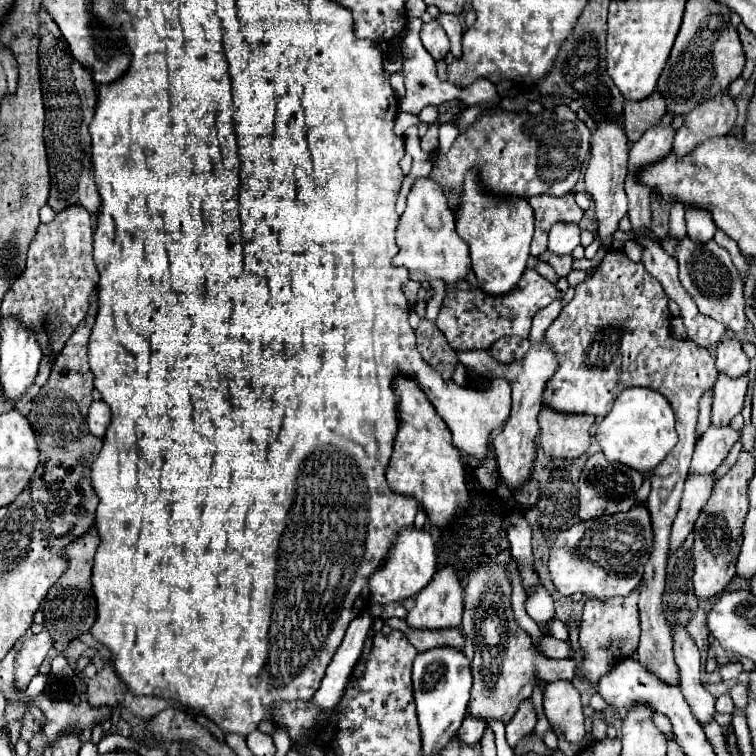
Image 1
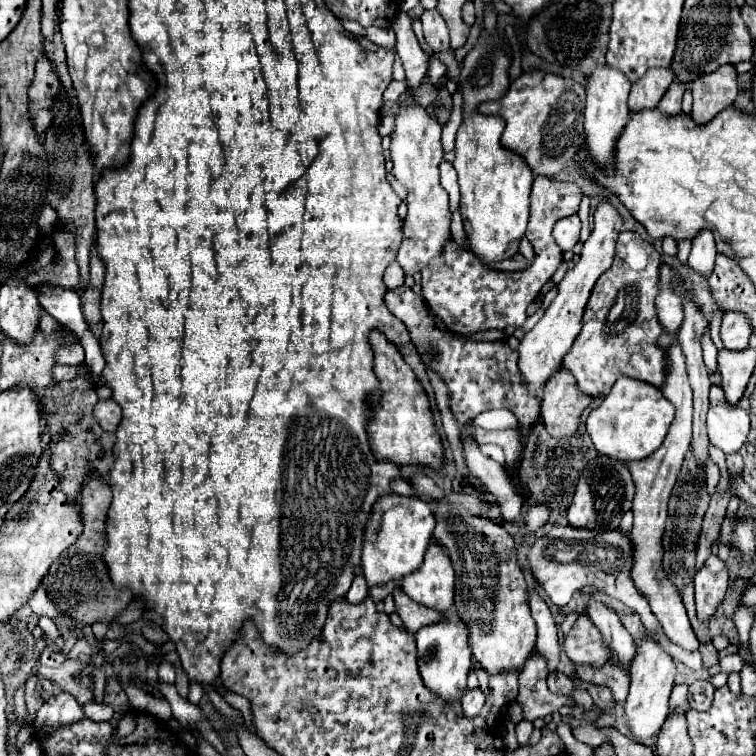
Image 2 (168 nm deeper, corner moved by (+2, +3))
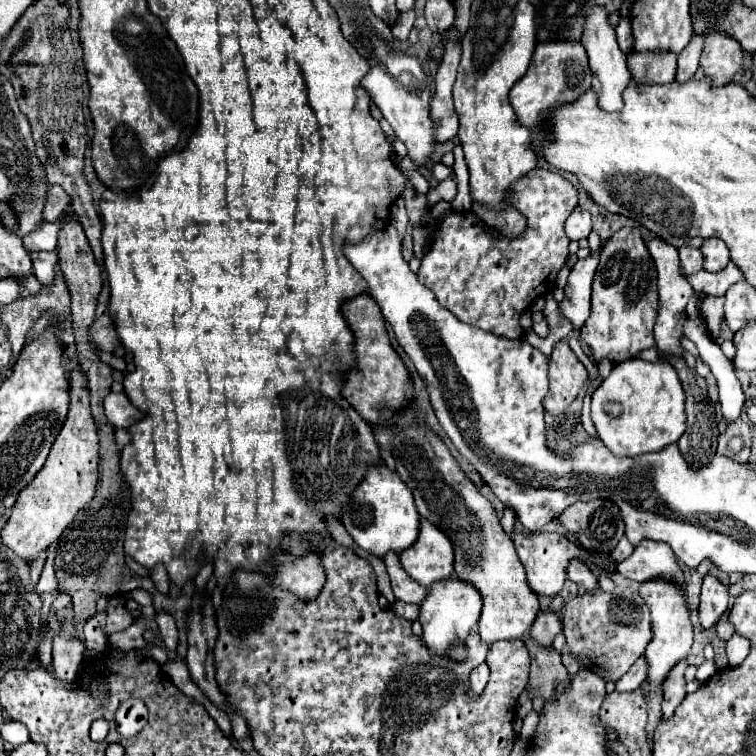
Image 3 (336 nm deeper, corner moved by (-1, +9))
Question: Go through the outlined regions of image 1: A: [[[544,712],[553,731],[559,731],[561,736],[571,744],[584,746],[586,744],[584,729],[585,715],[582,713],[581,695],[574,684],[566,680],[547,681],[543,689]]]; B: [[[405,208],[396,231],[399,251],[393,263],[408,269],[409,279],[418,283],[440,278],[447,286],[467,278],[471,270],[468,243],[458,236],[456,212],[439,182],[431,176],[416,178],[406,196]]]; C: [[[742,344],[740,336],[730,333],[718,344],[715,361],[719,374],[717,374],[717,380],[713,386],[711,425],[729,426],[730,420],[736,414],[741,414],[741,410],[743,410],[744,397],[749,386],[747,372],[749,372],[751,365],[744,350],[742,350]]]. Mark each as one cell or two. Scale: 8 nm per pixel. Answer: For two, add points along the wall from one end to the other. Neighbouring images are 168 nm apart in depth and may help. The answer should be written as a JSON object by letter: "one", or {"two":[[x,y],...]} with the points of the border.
{"A":"one","B":"one","C":{"two":[[719,373],[724,372],[731,377],[737,377],[746,373]]}}

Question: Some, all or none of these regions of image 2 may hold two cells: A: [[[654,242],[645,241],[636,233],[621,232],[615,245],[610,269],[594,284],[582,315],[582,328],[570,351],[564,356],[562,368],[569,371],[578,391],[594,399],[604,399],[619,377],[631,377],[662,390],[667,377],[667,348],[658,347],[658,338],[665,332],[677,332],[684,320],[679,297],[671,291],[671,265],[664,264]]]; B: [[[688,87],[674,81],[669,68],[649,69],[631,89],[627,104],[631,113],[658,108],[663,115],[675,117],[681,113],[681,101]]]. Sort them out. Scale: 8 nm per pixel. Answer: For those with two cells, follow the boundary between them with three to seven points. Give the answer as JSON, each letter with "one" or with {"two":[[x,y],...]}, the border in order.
{"A":{"two":[[663,263],[659,269],[660,288],[655,299],[655,308],[658,322],[665,331]]},"B":{"two":[[674,81],[657,103],[657,107]]}}

